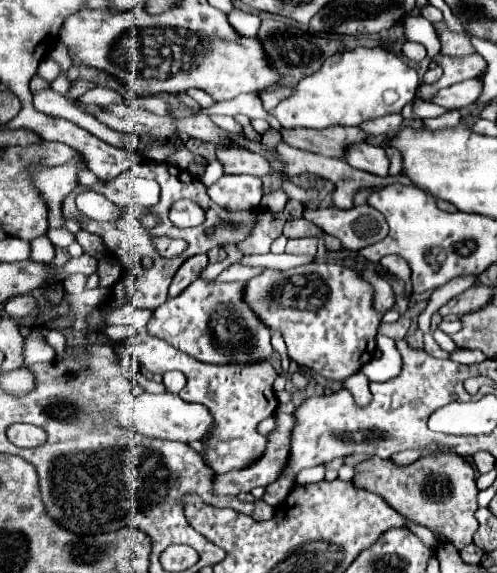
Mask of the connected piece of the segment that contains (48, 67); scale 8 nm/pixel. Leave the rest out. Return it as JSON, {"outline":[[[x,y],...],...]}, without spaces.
{"outline":[[[45,58],[45,60],[39,64],[39,74],[41,74],[47,82],[53,82],[53,78],[59,74],[59,66],[55,66],[51,58]]]}

